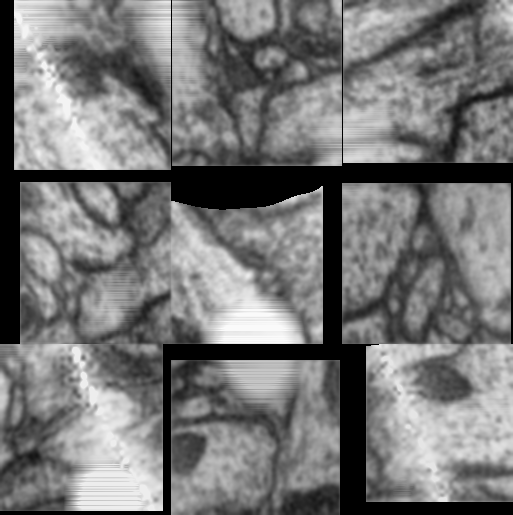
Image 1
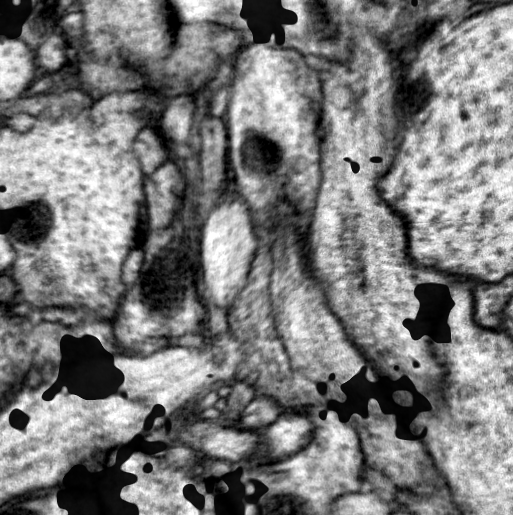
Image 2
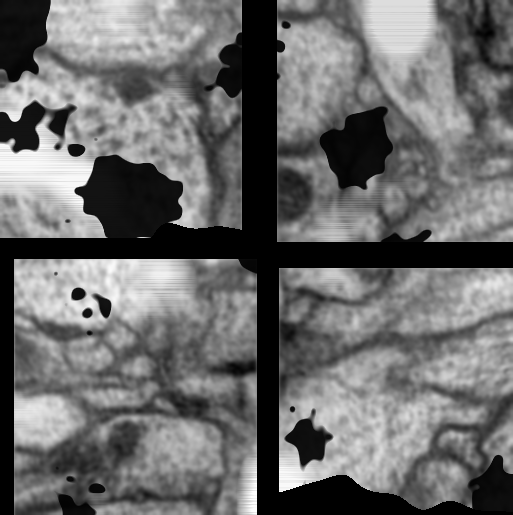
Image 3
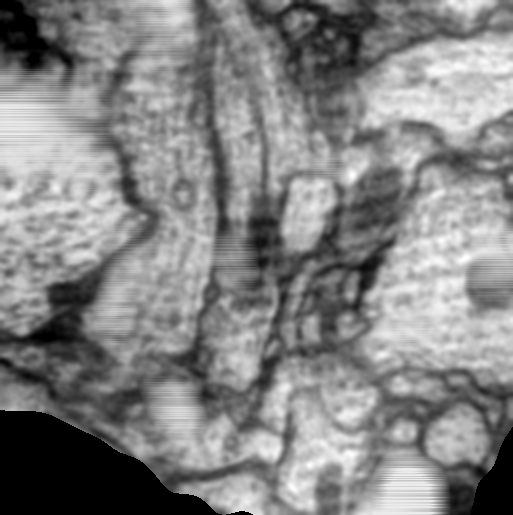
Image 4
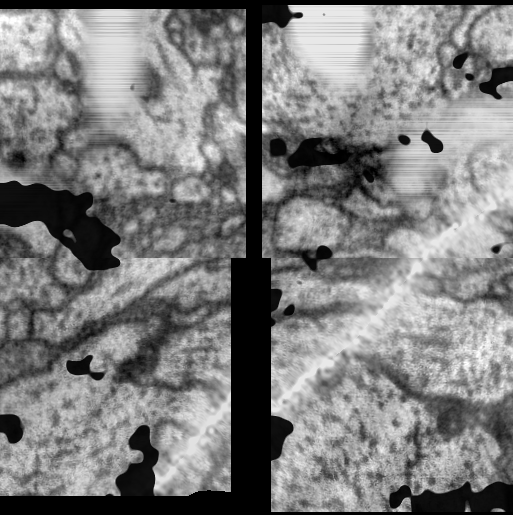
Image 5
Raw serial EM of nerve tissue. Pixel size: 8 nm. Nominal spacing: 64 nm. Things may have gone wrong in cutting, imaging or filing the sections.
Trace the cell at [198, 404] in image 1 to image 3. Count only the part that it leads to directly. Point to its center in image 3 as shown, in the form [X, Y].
[103, 398]

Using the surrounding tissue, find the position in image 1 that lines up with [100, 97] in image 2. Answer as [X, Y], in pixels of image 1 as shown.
[230, 110]

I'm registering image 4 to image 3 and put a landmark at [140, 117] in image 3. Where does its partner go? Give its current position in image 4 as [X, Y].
[30, 291]

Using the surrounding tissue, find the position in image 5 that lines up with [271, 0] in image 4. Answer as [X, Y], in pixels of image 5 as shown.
[77, 268]

